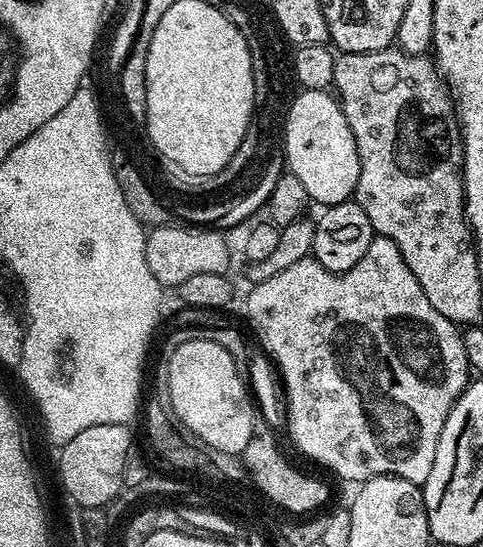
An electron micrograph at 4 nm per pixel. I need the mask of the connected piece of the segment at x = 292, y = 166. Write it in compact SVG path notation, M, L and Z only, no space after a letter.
M306 91L293 99L289 107L289 116L283 125L283 146L288 174L299 177L303 189L307 189L310 200L314 204L321 203L322 208L334 207L336 203L344 203L354 198L359 179L359 153L355 145L355 137L351 133L351 125L347 125L347 117L343 113L340 102L329 91Z

